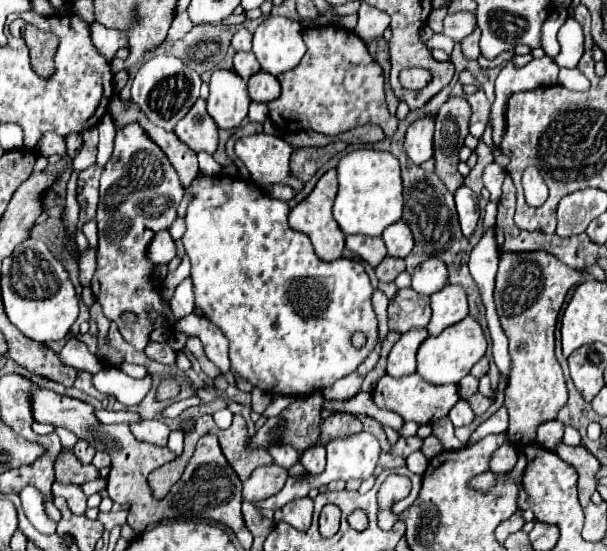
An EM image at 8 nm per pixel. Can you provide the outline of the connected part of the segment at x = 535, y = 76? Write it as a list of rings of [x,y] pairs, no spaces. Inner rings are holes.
[[[550,57],[532,59],[524,67],[516,67],[512,61],[500,71],[495,80],[495,99],[490,111],[490,127],[492,139],[496,145],[502,143],[506,133],[505,113],[512,93],[516,91],[534,90],[544,85],[554,85],[558,81],[558,65]]]

